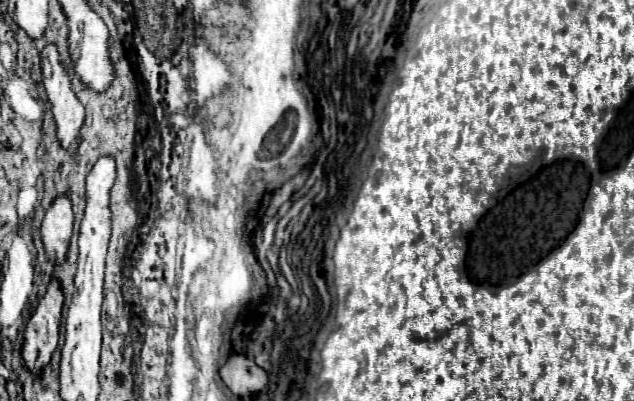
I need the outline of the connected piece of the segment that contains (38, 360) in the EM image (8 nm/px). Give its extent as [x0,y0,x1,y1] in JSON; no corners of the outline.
[22,281,64,375]

